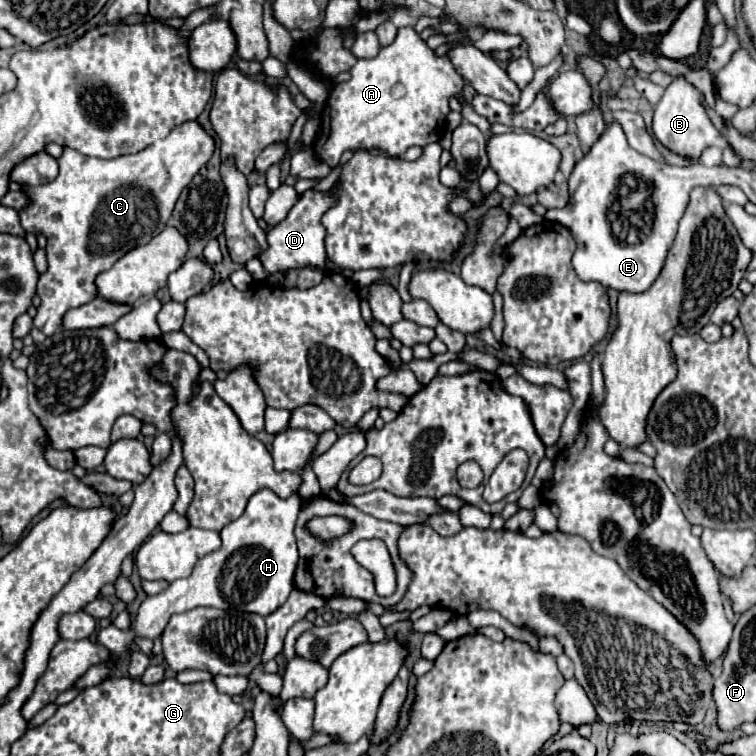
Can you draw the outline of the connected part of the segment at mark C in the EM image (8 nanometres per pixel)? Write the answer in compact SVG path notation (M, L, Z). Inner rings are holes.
M191 120L187 124L181 124L179 128L173 128L167 138L153 142L141 152L117 156L111 160L91 158L65 148L59 158L59 176L51 184L35 188L23 186L23 190L31 198L31 204L19 212L21 226L33 234L43 234L47 238L47 272L41 274L37 284L41 306L37 308L37 316L33 318L35 328L39 328L45 336L53 336L61 328L63 316L71 308L95 300L99 296L95 286L97 274L109 270L123 254L141 244L147 244L165 228L165 222L171 216L181 190L193 180L203 164L207 164L213 152L213 136L197 120Z

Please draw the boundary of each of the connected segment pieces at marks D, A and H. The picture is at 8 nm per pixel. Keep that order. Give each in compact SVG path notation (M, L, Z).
M337 184L325 192L307 190L305 194L301 194L299 202L289 210L287 218L267 232L269 248L267 248L267 252L261 252L257 256L263 262L267 272L277 272L277 270L287 272L289 268L299 268L305 264L319 266L319 268L325 266L327 254L323 254L323 222L321 222L321 218L329 208L333 208L337 204L335 190L337 190Z
M405 26L397 32L395 42L381 48L377 58L357 60L351 68L351 78L333 88L327 106L321 112L321 134L315 142L315 154L327 162L331 168L339 164L339 158L347 150L369 150L381 148L389 156L403 156L409 146L427 146L439 142L445 134L445 122L449 108L449 98L463 92L465 78L455 70L449 56L435 56L435 50L415 32L413 26Z
M267 488L255 492L247 502L245 512L221 530L223 544L219 550L199 558L191 576L171 582L169 588L157 596L149 596L139 608L133 630L123 632L111 624L99 630L97 642L119 660L125 648L133 642L133 634L153 640L161 636L173 614L187 612L197 606L211 606L221 610L239 608L245 612L257 612L261 616L275 612L293 590L293 574L299 560L293 526L299 508L299 494L281 498Z

